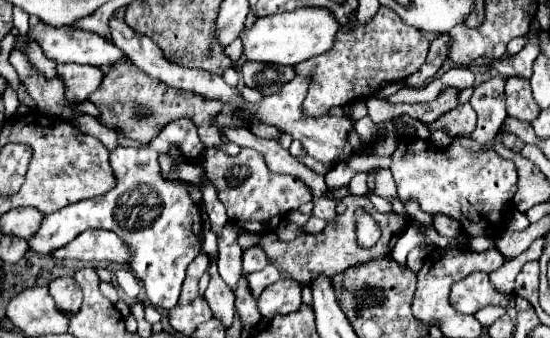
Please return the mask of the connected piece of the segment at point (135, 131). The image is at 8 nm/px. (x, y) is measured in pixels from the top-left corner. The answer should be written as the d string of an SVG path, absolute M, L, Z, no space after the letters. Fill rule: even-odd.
M121 58L109 66L99 88L89 96L89 102L93 102L97 106L97 110L99 110L97 120L101 124L113 124L109 128L123 130L125 136L131 140L139 140L139 142L147 144L153 138L157 138L157 134L169 122L179 120L179 118L189 118L199 128L199 136L205 146L221 144L219 128L215 126L215 118L223 110L223 102L205 100L193 92L169 88L163 82L149 78L143 70L137 70L137 66L133 66L127 58Z

